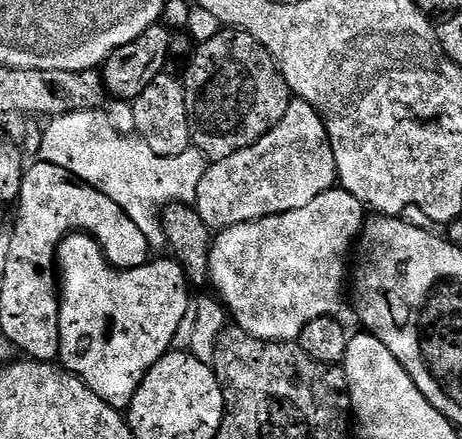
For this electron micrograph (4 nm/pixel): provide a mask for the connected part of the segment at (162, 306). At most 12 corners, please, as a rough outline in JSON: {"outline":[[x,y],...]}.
{"outline":[[58,247],[61,366],[129,408],[192,288],[173,258]]}

